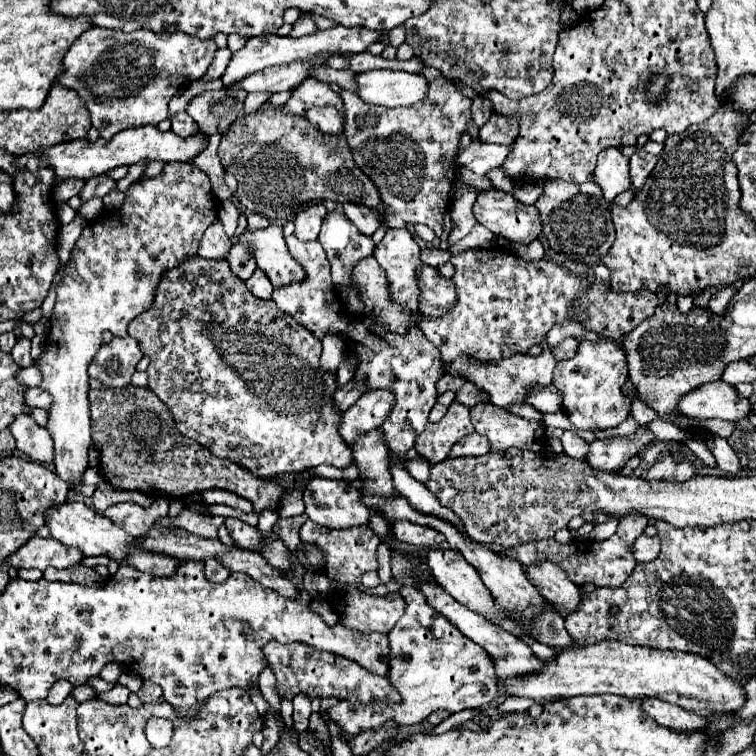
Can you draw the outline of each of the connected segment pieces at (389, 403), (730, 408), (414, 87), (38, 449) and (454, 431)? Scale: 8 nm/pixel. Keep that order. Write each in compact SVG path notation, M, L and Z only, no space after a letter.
M371 390L365 392L345 414L339 424L339 432L345 442L353 444L353 440L375 428L387 420L391 408L395 404L395 396L391 390Z
M719 380L683 396L679 410L689 418L721 418L735 422L751 412L751 404L747 398L739 396L735 386Z
M369 70L355 74L357 96L367 104L397 108L411 106L427 94L427 78L409 72Z
M17 416L9 428L17 440L17 450L33 458L39 464L53 462L53 440L51 434L41 428L31 416Z
M453 402L447 408L447 414L437 424L427 424L425 432L419 434L415 440L415 450L421 458L425 458L431 464L437 464L439 460L445 460L453 448L463 436L473 434L473 424L469 420L469 410L461 406L459 402Z

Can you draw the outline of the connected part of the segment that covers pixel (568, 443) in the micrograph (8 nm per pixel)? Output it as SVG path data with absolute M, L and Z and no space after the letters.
M565 430L561 442L563 442L563 450L565 450L565 454L575 456L575 458L585 458L585 456L587 456L587 448L589 448L589 444L587 444L583 438L579 438L575 432Z

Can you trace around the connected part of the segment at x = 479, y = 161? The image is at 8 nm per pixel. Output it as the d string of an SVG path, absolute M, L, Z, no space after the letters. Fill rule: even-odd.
M477 140L471 142L469 148L459 148L457 162L461 166L467 166L479 176L485 176L491 168L503 166L511 152L511 146L499 146L499 144L479 144Z

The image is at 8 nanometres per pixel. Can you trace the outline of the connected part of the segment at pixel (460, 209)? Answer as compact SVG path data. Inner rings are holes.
M469 184L467 190L463 190L463 194L453 202L453 210L451 210L451 220L453 220L453 232L449 236L449 242L455 244L461 238L465 238L471 228L477 224L475 216L473 216L473 205L479 196L479 190L475 186Z

